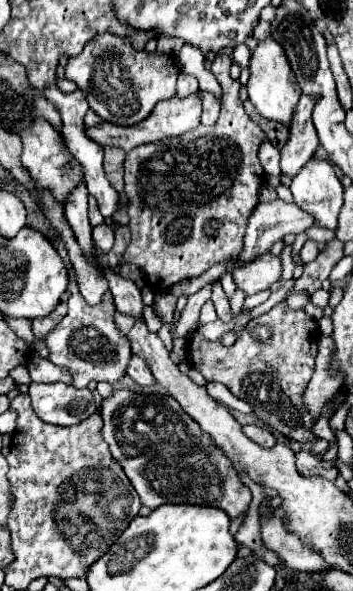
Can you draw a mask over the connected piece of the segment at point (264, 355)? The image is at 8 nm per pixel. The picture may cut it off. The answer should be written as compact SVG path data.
M281 301L269 313L251 319L235 345L225 347L219 341L207 341L201 335L195 335L187 339L187 353L191 367L195 367L207 381L213 379L223 383L233 395L253 403L255 415L271 429L295 441L313 443L317 439L311 435L309 427L315 421L303 407L301 395L315 369L317 341L319 331L315 319Z

